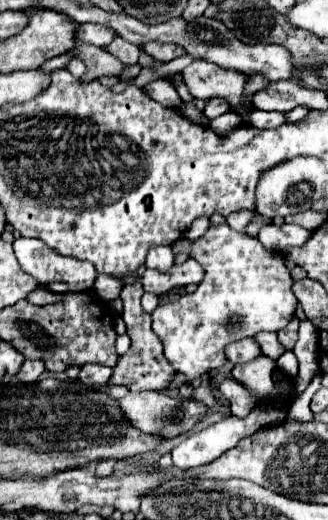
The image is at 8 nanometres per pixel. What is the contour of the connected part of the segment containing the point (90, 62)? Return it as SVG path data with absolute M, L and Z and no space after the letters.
M76 42L76 46L70 52L74 52L76 58L82 60L87 68L86 76L82 78L84 82L94 80L94 78L100 78L100 76L106 76L106 74L120 76L122 68L124 68L124 64L118 58L114 58L106 50L96 48L96 46L90 46L90 44Z

